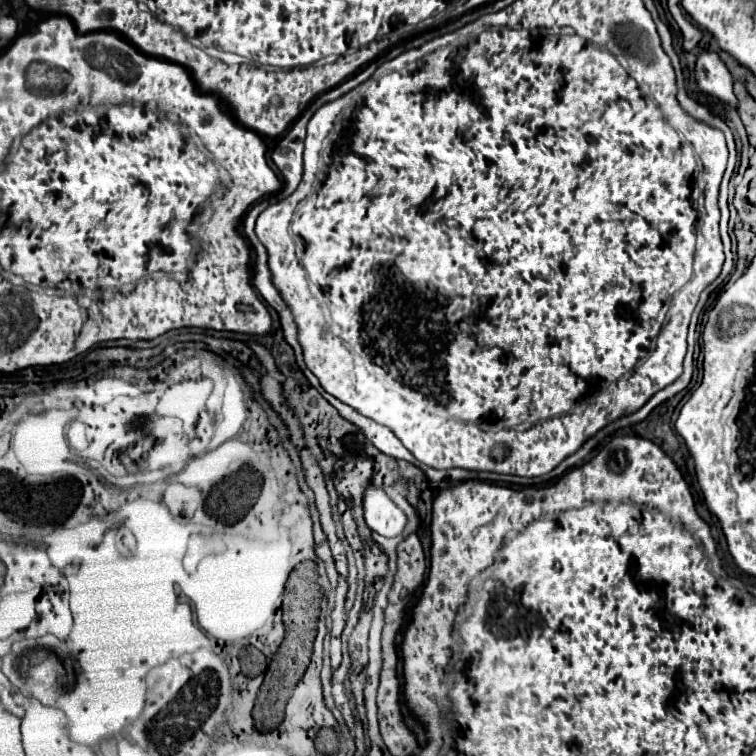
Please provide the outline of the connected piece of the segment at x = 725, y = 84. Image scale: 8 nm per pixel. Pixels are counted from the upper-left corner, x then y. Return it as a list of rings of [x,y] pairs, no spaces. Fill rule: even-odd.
[[[701,53],[695,63],[695,79],[697,87],[719,99],[721,103],[737,109],[737,97],[733,93],[733,79],[717,53]]]

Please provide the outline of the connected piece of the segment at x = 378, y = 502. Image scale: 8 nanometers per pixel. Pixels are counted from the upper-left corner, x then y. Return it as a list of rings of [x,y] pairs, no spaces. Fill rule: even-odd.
[[[367,487],[363,495],[365,521],[371,531],[377,531],[385,537],[397,537],[407,525],[407,515],[395,507],[395,503],[383,493],[383,489]]]

